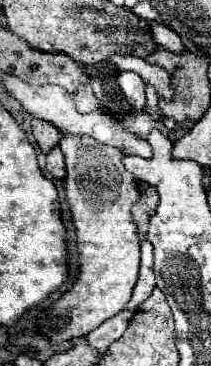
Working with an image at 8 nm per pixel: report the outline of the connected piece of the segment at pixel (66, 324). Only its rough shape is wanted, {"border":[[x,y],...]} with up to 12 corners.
{"border":[[65,135],[81,269],[39,319],[53,343],[123,311],[141,199],[121,149]]}

